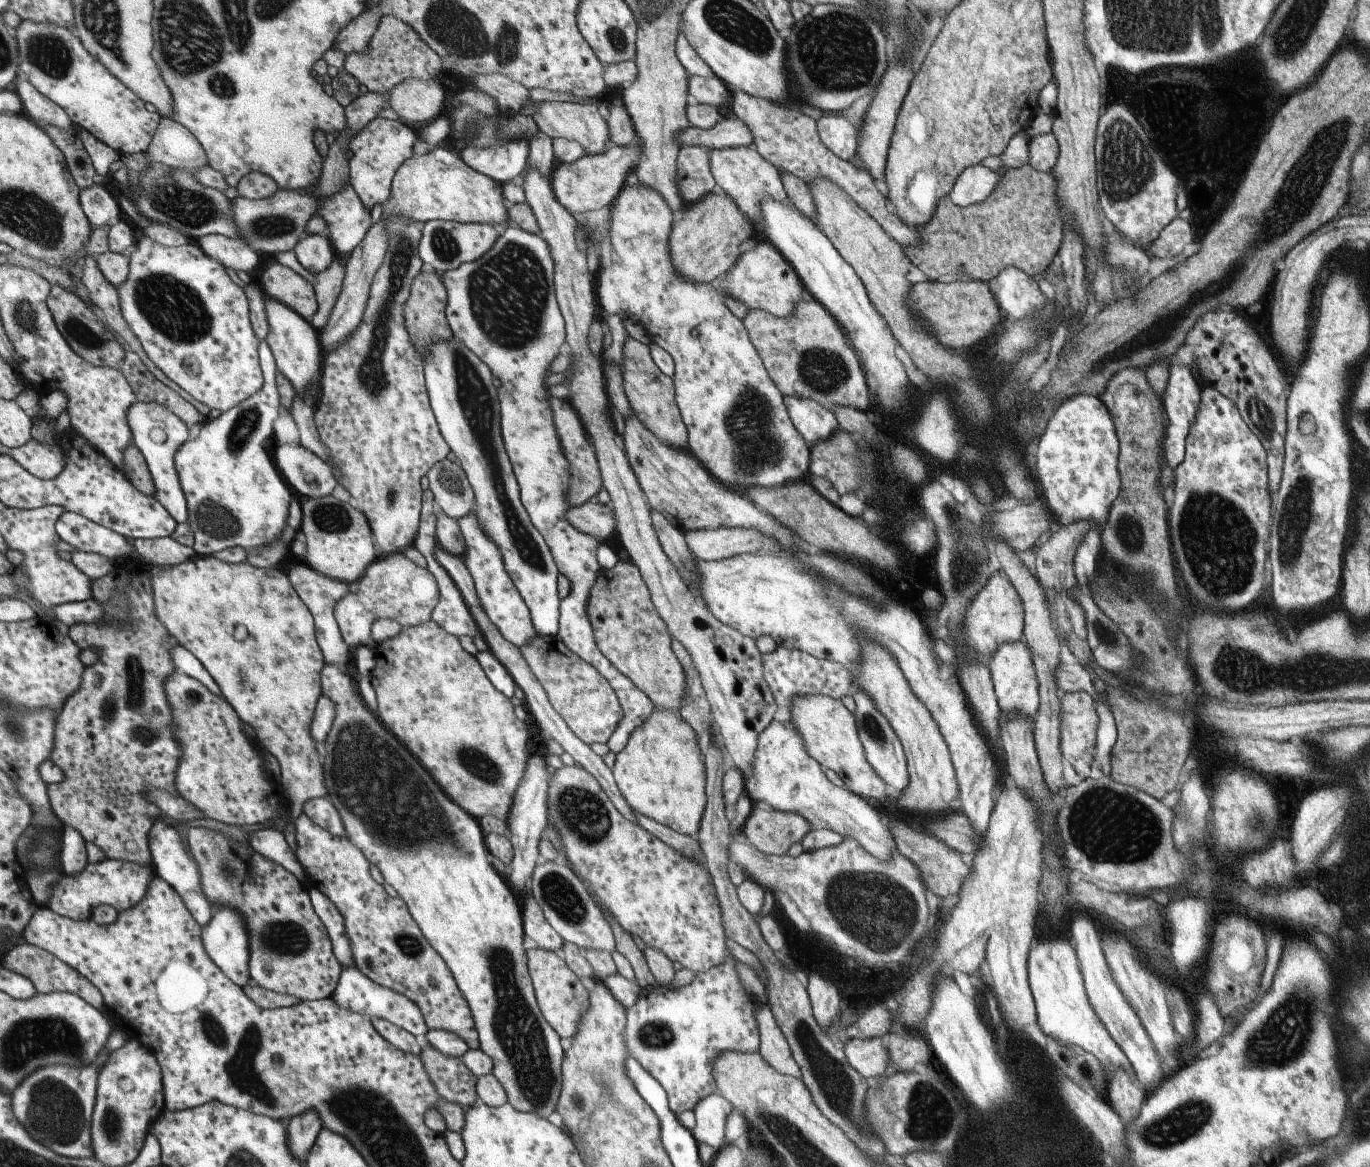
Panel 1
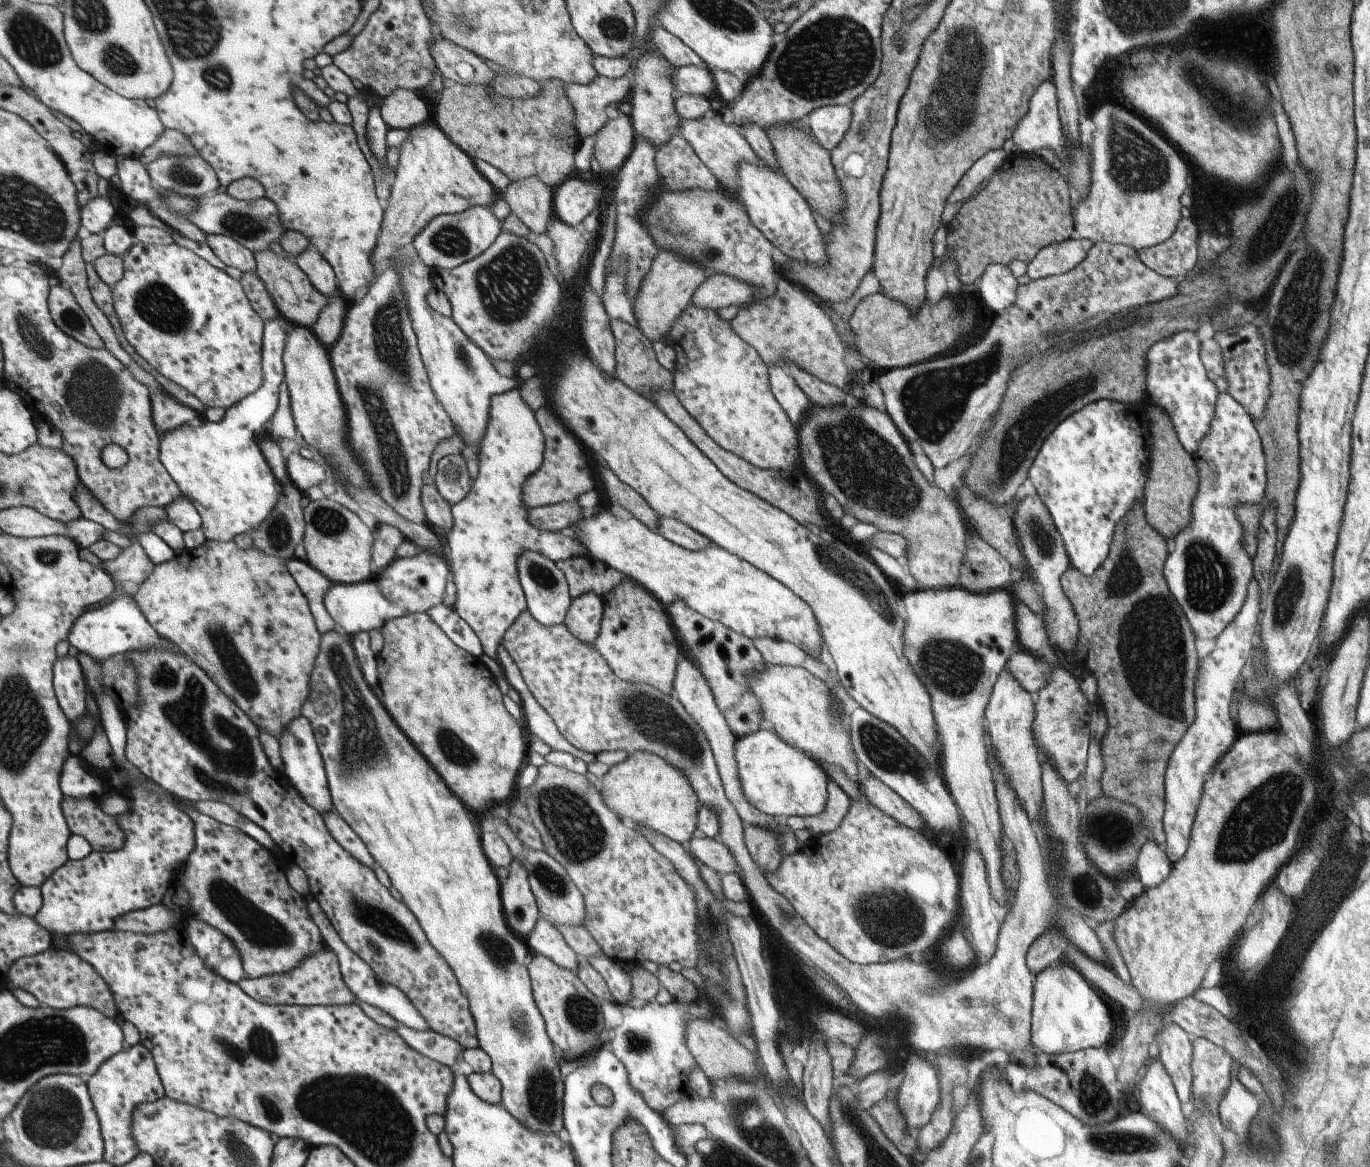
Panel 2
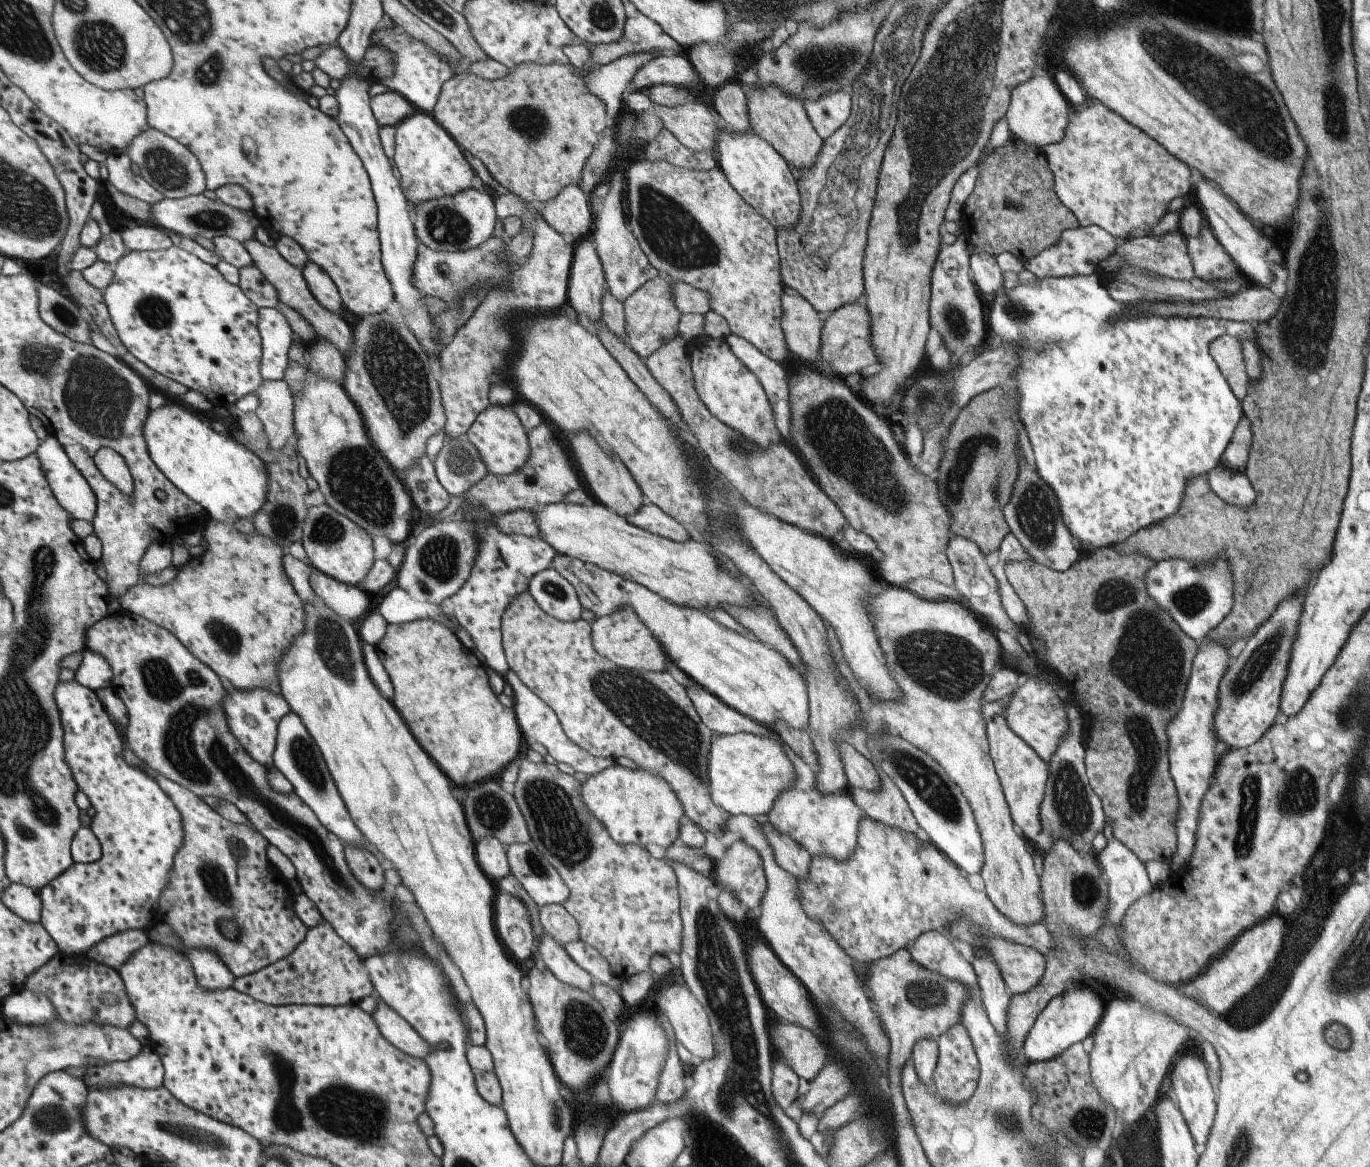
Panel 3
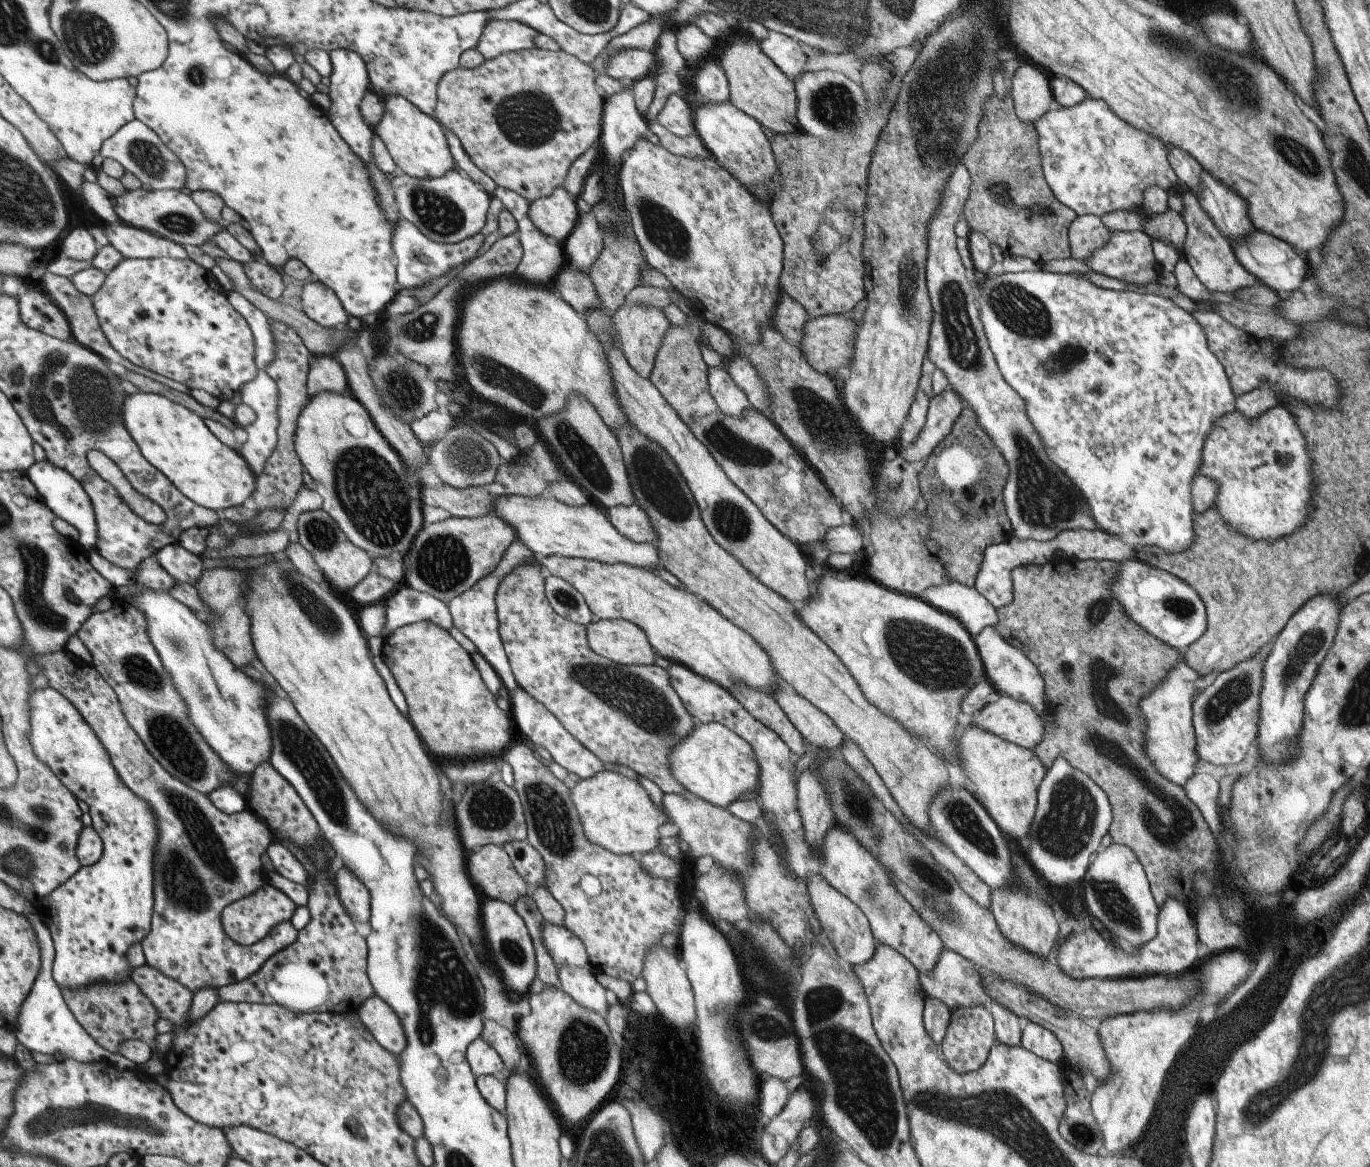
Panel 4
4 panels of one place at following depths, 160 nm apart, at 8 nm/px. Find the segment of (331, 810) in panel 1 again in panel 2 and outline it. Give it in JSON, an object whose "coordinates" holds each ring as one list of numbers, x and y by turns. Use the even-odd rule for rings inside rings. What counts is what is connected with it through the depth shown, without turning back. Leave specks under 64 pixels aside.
{"coordinates":[[337,810,323,813,323,818,328,826,328,831,348,850,357,860,372,867,375,864,373,855,369,852,364,840,349,826,349,823]]}

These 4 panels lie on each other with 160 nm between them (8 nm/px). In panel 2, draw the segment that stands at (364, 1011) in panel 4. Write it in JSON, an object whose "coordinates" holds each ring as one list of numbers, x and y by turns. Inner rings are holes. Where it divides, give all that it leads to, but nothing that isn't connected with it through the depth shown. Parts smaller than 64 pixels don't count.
{"coordinates":[[401,1025,397,1031,421,1054,454,1069,457,1067,459,1054,465,1052,465,1048,460,1042,437,1031,416,1031,405,1025]]}

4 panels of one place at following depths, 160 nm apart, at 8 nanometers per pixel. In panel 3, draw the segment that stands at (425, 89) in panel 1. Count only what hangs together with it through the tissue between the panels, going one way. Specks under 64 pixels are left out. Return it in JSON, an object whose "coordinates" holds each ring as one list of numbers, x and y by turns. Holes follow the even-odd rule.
{"coordinates":[[391,90,373,97,371,106,381,127,397,127,418,111,410,100]]}

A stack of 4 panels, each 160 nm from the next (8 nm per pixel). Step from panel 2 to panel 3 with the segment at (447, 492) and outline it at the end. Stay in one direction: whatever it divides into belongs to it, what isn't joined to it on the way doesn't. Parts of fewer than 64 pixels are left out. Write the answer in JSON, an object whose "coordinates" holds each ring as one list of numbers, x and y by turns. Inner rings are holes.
{"coordinates":[[468,434,458,439,449,439,434,462,441,484,451,496,461,496,481,482,488,472,480,452]]}

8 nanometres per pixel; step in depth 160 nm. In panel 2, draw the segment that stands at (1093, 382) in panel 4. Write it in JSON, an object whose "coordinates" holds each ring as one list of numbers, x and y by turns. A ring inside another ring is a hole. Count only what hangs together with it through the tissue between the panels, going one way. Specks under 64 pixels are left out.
{"coordinates":[[1181,331,1157,341,1146,352,1146,398,1147,403,1166,412,1176,432,1177,441,1190,455,1196,451,1197,443,1208,435,1208,426,1212,420,1214,404,1218,395,1216,386,1207,378,1204,366,1198,357,1200,342,1195,337,1196,331],[1099,399,1080,408,1077,412,1071,413,1068,417,1063,419,1044,439,1031,461,1028,468,1027,477,1029,482,1035,488,1036,495,1041,499,1043,506,1050,514,1053,526,1059,533,1060,539,1065,549,1065,554,1069,559,1070,566,1078,570,1081,574,1089,576,1095,572,1095,569,1105,560,1109,552,1109,546,1114,533,1114,528,1121,519,1132,509,1135,503,1143,504,1144,499,1144,484,1146,474,1148,473,1148,454,1150,453,1150,440,1152,433,1148,432,1148,421,1144,419,1142,413,1142,404,1127,405,1117,401,1110,401,1107,399]]}

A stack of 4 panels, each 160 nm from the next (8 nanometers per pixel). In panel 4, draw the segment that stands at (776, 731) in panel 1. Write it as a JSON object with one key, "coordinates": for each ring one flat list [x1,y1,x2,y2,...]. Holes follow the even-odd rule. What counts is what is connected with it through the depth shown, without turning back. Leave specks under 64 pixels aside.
{"coordinates":[[695,723,692,732,671,749,667,762,670,774,689,795,722,809,743,794,759,792,760,780,753,749,738,734,719,723]]}

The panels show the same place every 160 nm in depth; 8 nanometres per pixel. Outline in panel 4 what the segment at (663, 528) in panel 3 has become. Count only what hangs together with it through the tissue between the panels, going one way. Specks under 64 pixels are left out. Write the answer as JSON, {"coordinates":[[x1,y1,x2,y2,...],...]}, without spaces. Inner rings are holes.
{"coordinates":[[636,502,607,509,605,515,615,529,633,542,655,542,658,537,649,515]]}

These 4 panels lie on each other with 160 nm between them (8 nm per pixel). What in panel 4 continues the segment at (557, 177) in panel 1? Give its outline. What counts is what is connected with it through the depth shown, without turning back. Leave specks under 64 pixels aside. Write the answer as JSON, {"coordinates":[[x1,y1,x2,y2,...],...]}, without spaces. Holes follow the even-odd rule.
{"coordinates":[[561,186,548,197,531,201,528,217,547,238,562,244,576,227,579,212,574,198]]}

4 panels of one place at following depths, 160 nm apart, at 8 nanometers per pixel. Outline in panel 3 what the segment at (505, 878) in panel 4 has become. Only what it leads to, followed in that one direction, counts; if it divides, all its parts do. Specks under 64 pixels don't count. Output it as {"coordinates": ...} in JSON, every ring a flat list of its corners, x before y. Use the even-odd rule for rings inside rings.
{"coordinates":[[496,836,479,839,477,843,477,856,481,868,492,876,493,880,505,878,511,874,511,866,507,859,507,846]]}

